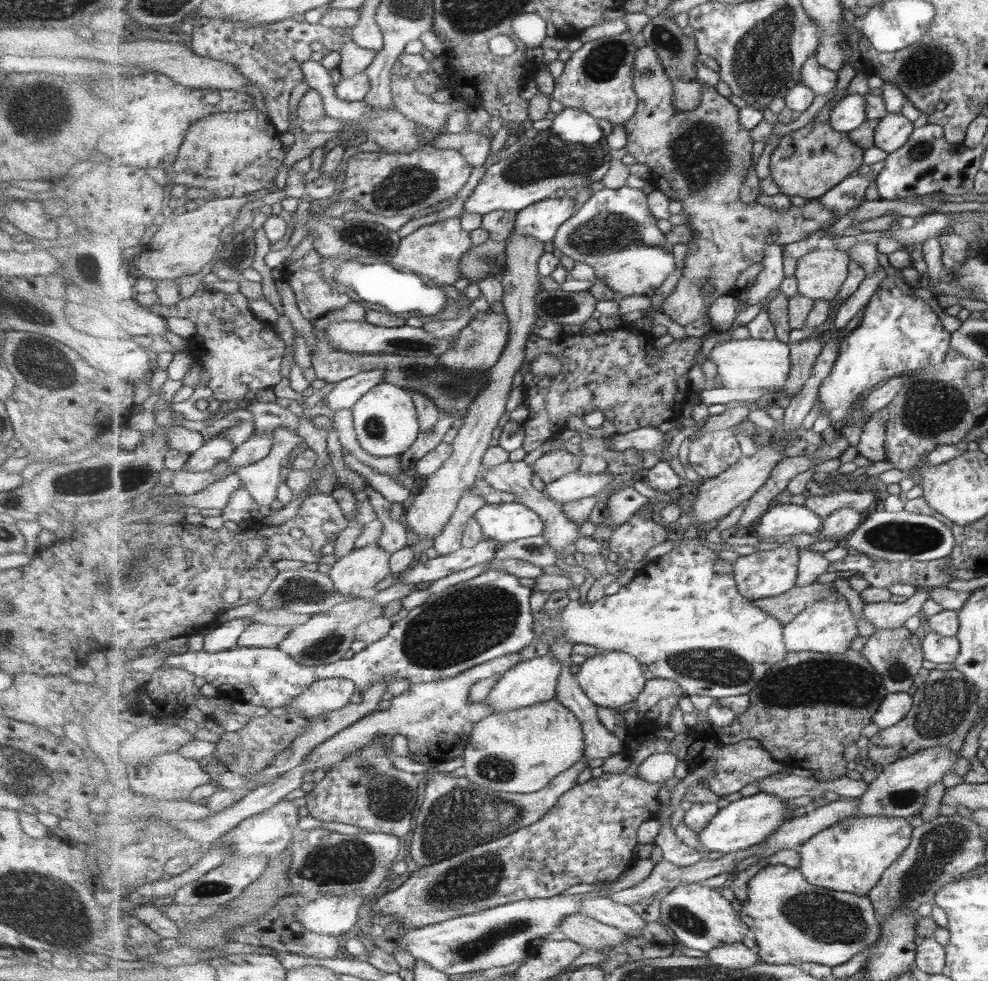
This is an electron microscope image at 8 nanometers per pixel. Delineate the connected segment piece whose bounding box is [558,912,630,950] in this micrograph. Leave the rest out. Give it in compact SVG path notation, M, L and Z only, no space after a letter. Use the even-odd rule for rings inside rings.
M581 913L568 916L558 927L567 939L574 940L587 948L613 949L622 942L627 942L630 933L603 924L590 916Z

